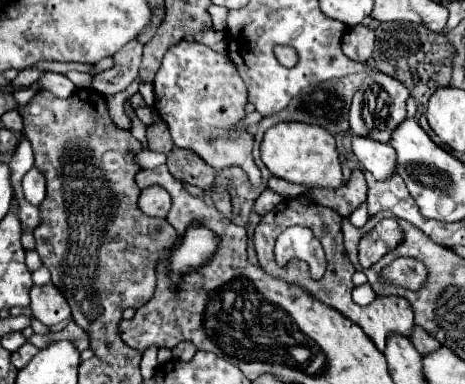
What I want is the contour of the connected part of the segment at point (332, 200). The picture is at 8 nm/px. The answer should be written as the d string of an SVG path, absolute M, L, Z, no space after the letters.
M352 169L352 175L350 179L330 191L330 189L320 189L320 187L312 187L308 189L308 195L314 203L320 203L320 205L326 205L326 207L332 207L334 211L338 211L342 217L348 217L360 203L366 201L366 181L364 181L364 175L360 169Z

